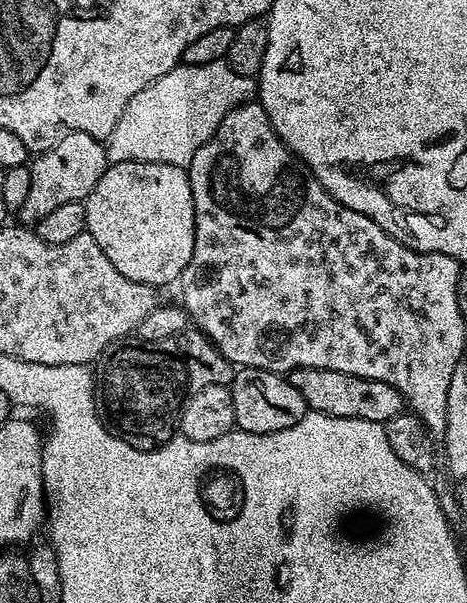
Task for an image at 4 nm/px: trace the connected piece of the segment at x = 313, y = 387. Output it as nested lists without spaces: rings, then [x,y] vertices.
[[[321,367],[295,369],[286,374],[286,379],[290,385],[297,387],[297,391],[301,391],[301,399],[305,399],[308,410],[313,413],[386,423],[405,409],[402,395],[389,387],[389,383],[381,383],[377,379],[361,379],[357,375],[345,375],[345,371],[325,371]]]

